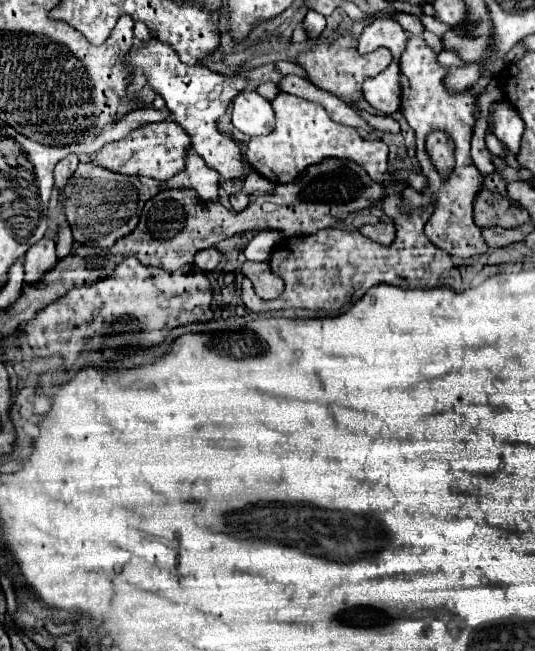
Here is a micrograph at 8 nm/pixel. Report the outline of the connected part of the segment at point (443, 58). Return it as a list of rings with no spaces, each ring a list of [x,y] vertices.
[[[442,50],[438,55],[438,62],[442,66],[463,66],[466,62],[463,62],[454,52]]]

